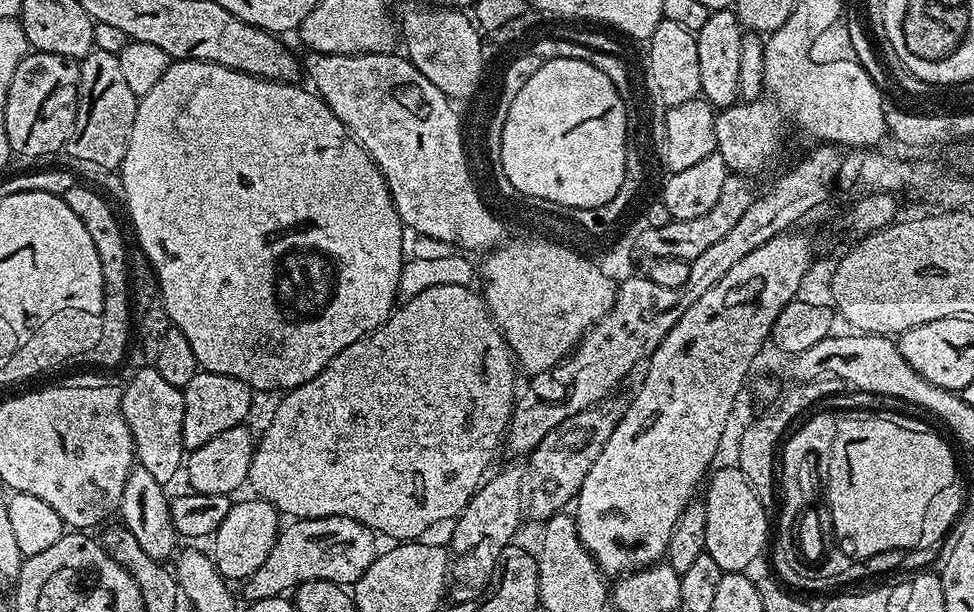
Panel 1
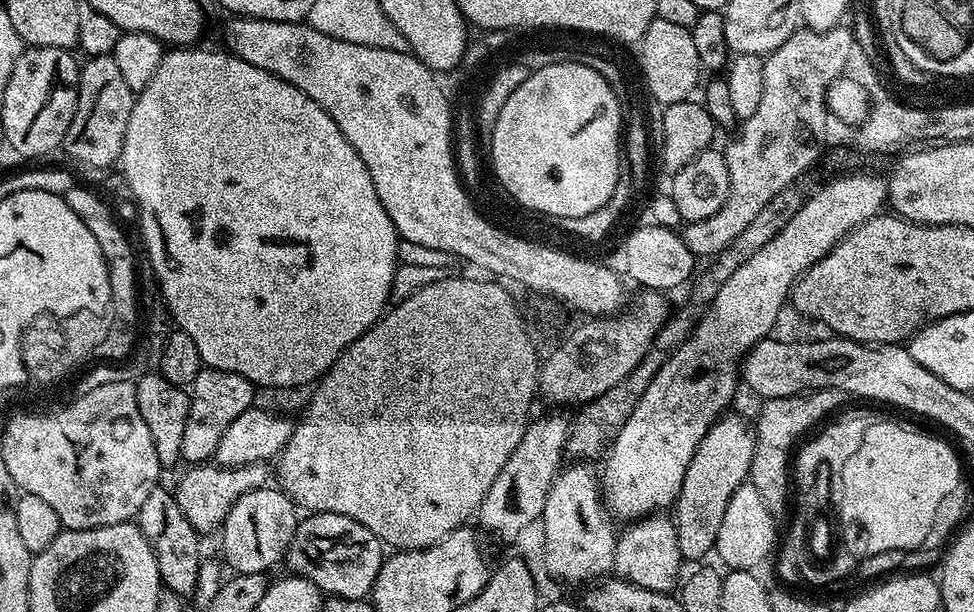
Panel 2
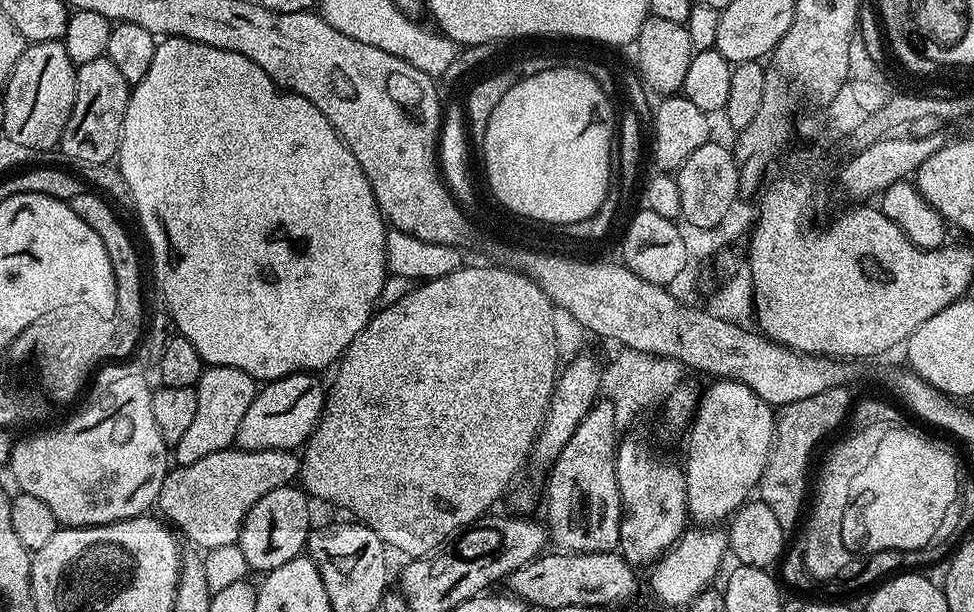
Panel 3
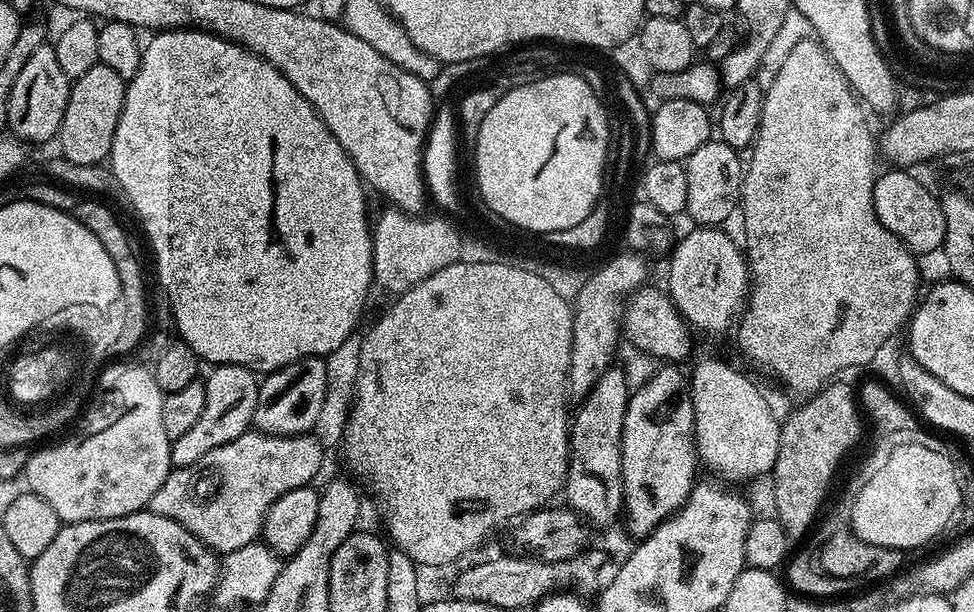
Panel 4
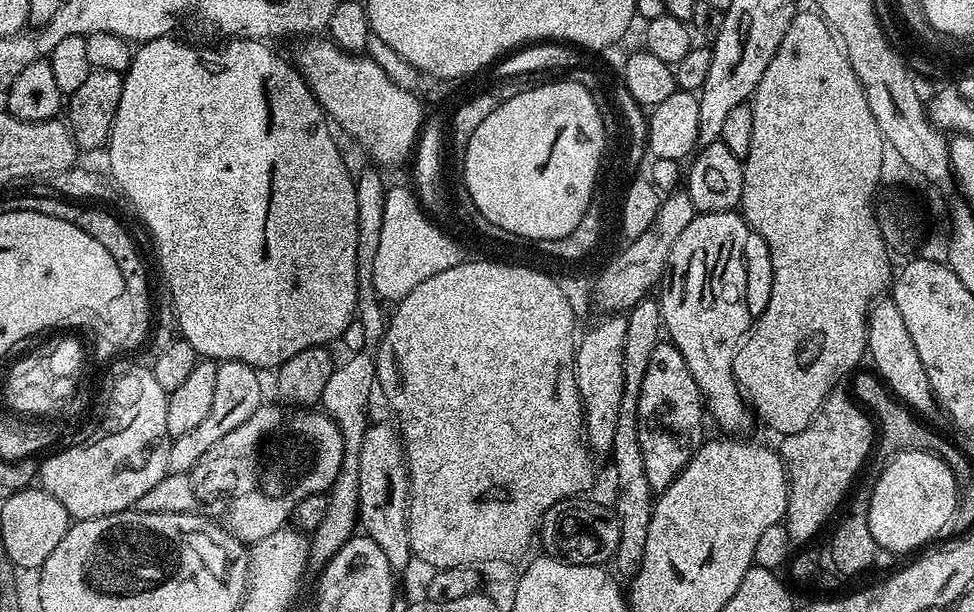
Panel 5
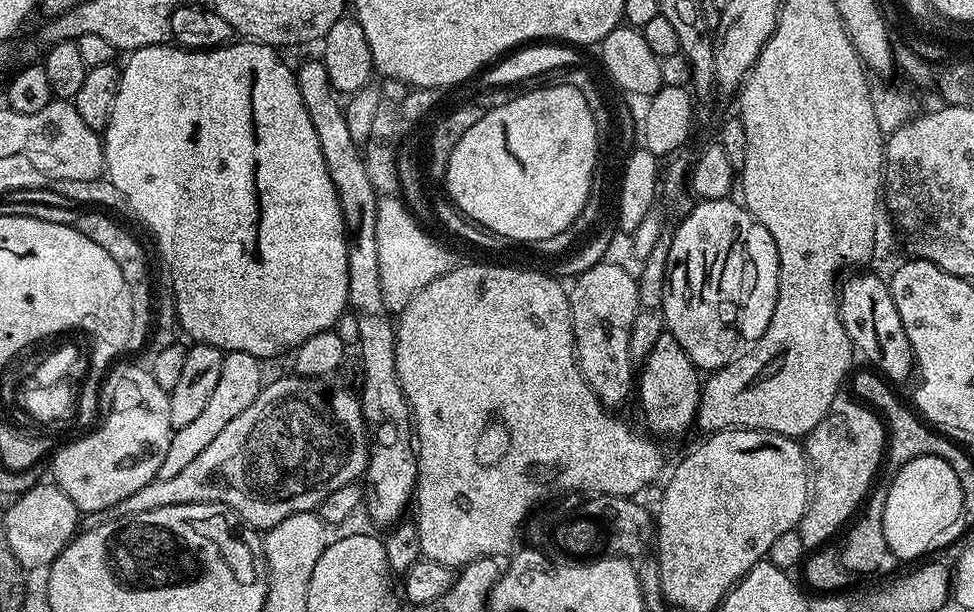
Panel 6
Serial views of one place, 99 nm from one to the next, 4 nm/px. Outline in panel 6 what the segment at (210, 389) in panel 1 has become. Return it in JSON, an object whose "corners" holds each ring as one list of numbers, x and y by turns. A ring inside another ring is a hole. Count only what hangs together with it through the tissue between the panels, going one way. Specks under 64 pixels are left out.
{"corners":[[230,352,225,355,222,370,218,373,218,382,210,394,210,399,206,401,201,416,194,422,189,422,187,426,173,431,170,450,166,450,162,466,158,466,156,479,175,478,189,462,194,462,194,458,202,454,202,450,206,450,206,446,210,446,210,442,214,442,214,438,218,438,218,434,222,434,222,429,229,422,234,422,234,418,238,418,238,414,242,414,242,410,246,410,246,406,250,406,250,402,258,398,261,388,266,383,266,375,264,376,263,370,260,369,260,364,261,361,250,354]]}

